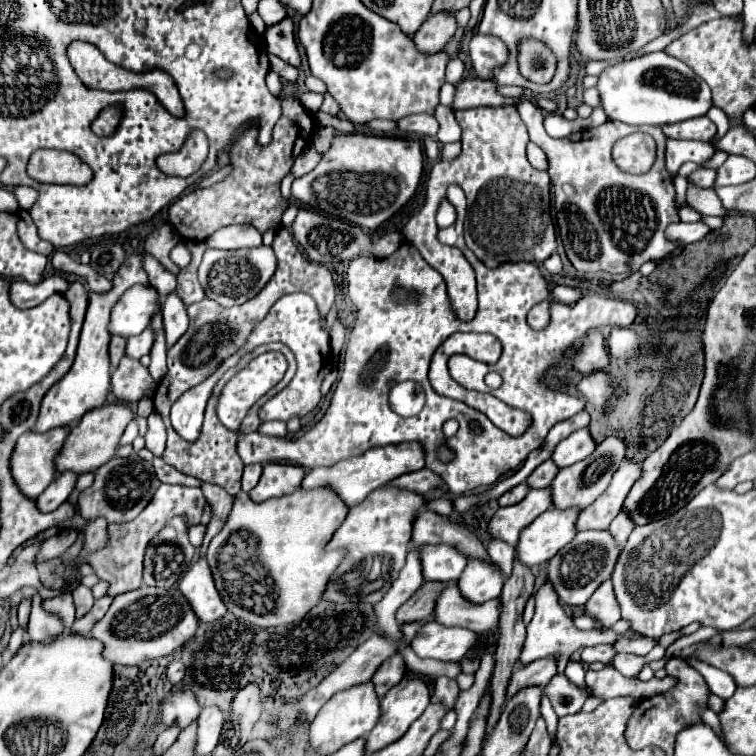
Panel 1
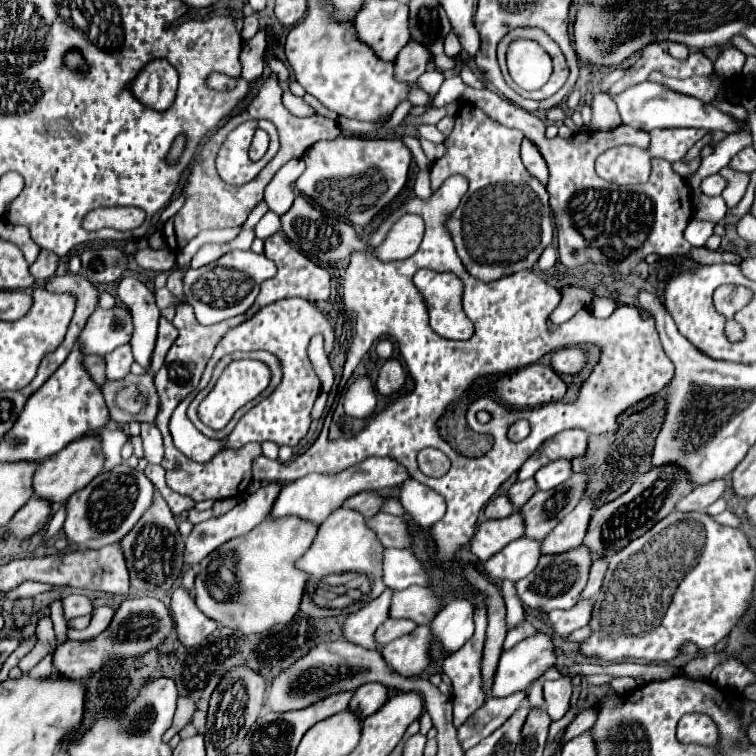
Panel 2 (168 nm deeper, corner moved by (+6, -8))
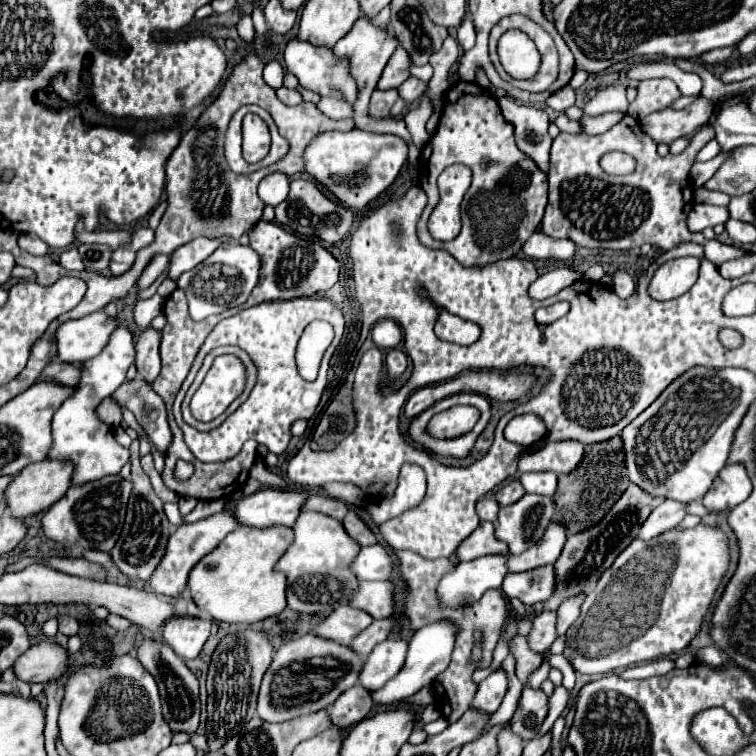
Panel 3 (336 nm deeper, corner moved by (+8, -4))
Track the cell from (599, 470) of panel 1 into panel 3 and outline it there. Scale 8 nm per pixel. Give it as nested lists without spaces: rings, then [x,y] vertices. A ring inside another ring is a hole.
[[[524,495],[514,505],[500,509],[496,523],[496,539],[508,545],[510,555],[518,555],[542,537],[552,515],[552,497]]]

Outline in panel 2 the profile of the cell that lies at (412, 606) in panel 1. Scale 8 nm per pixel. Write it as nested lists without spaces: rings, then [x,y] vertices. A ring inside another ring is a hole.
[[[386,619],[380,627],[378,627],[378,631],[376,631],[376,641],[380,643],[380,645],[388,645],[390,641],[394,641],[394,639],[398,639],[398,637],[402,637],[402,635],[406,635],[406,633],[410,633],[410,631],[414,631],[416,629],[416,623],[414,621],[408,621],[408,619]]]

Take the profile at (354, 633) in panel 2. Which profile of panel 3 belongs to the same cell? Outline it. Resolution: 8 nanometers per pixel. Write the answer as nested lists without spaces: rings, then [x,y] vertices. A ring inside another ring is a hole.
[[[342,605],[338,609],[334,609],[322,623],[318,623],[310,633],[314,633],[316,637],[322,639],[330,639],[336,641],[340,645],[350,645],[350,641],[362,631],[366,629],[374,619],[360,609]]]

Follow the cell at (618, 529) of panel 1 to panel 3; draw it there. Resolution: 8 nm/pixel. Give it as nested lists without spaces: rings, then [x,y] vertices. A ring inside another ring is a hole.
[[[580,595],[580,597],[572,597],[572,599],[568,599],[568,601],[564,601],[564,603],[560,605],[560,609],[558,609],[558,625],[556,625],[558,635],[564,635],[566,629],[578,619],[582,599],[584,599],[584,595]]]

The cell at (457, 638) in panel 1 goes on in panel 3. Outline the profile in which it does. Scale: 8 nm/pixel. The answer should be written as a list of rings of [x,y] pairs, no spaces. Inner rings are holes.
[[[384,641],[374,647],[374,651],[366,657],[360,671],[360,685],[370,693],[380,689],[388,679],[392,679],[404,665],[408,651],[406,641]]]

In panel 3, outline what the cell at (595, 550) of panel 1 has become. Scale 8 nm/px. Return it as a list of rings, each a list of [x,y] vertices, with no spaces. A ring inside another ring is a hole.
[[[552,565],[532,569],[528,573],[510,573],[504,577],[502,593],[512,599],[520,599],[524,605],[546,601],[554,591],[554,569]]]

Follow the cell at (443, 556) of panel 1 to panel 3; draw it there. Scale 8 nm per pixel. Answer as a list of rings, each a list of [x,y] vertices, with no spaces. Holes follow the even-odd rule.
[[[382,545],[362,547],[358,557],[352,561],[352,573],[358,581],[386,581],[394,569],[390,555]]]

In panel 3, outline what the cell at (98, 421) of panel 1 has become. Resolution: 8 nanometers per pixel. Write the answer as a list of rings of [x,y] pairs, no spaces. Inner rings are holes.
[[[44,459],[40,463],[34,463],[22,469],[18,475],[12,477],[10,487],[6,487],[4,491],[6,507],[10,515],[16,519],[28,519],[40,511],[46,511],[52,503],[56,503],[70,489],[70,475],[72,475],[70,471],[72,471],[70,463],[52,461],[52,459]]]

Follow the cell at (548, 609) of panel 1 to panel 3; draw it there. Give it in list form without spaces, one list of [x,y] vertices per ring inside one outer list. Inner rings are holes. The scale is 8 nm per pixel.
[[[500,669],[480,683],[470,707],[476,711],[482,711],[482,715],[492,715],[500,707],[506,689],[508,689],[508,677]]]

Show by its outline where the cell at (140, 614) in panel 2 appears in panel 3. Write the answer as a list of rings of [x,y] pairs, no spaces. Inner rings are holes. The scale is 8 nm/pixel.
[[[36,643],[32,645],[18,661],[14,663],[14,675],[30,685],[34,683],[48,683],[50,679],[58,679],[66,673],[68,655],[66,651],[52,643]]]

